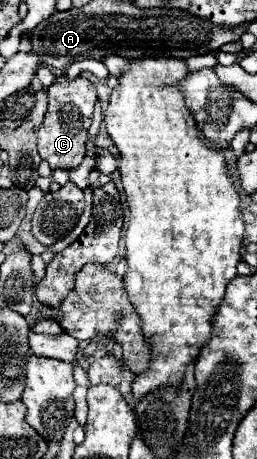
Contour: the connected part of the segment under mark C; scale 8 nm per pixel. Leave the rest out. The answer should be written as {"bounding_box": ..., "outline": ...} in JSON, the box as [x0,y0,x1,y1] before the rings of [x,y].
{"bounding_box":[37,76,97,170],"outline":[[[59,76],[55,80],[55,84],[49,88],[47,96],[49,96],[49,110],[45,114],[45,120],[39,128],[39,132],[37,132],[39,154],[43,160],[49,162],[49,166],[53,170],[57,170],[57,168],[73,170],[83,162],[83,158],[87,154],[87,150],[85,150],[87,130],[91,126],[93,106],[97,102],[95,86],[83,76],[79,76],[75,80],[67,80],[63,76]]]}

